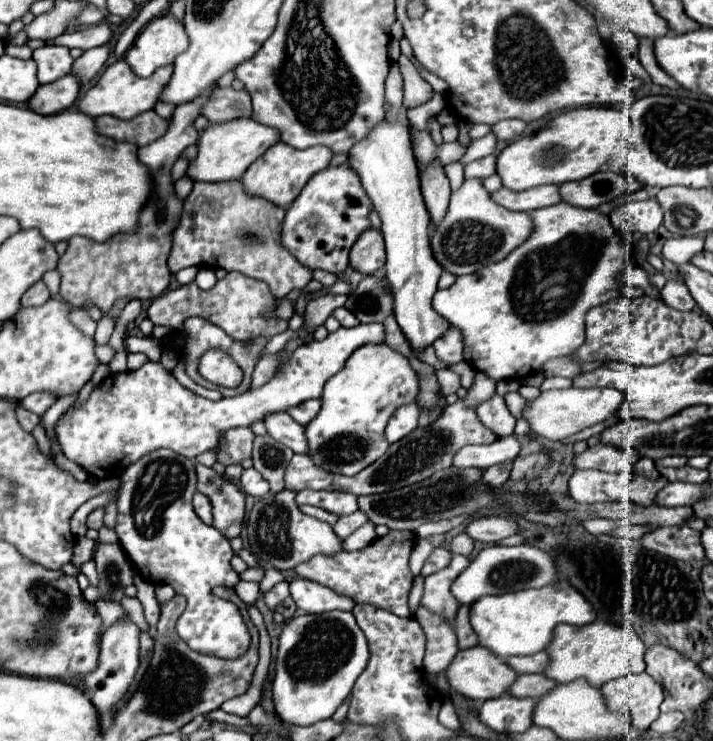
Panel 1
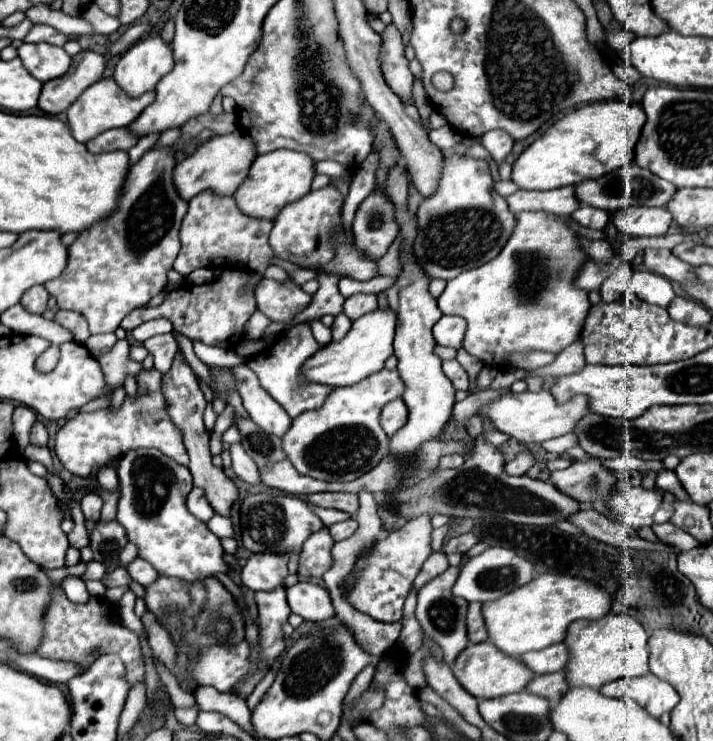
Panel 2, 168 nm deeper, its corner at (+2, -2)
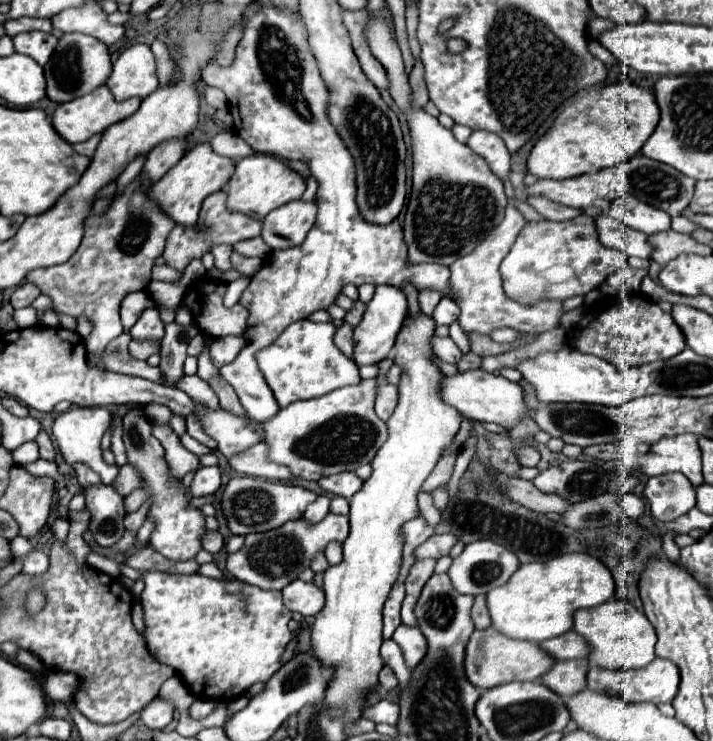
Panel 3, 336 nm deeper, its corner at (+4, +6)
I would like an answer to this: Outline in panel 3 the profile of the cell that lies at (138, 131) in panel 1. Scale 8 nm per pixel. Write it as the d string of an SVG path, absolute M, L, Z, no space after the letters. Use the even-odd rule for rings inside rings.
M96 134L94 138L86 140L86 142L80 142L80 144L74 144L74 150L78 150L78 154L84 154L84 156L92 156L94 150L98 148L98 142L100 142L100 134Z

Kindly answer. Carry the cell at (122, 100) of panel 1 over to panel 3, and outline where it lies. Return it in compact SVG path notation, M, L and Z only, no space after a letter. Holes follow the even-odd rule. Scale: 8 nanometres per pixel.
M102 84L96 90L92 90L90 94L84 94L82 98L76 98L76 100L60 104L56 108L54 116L52 116L52 124L54 124L56 132L62 134L64 140L68 140L70 144L76 144L76 142L84 142L90 136L104 132L108 126L128 118L130 114L134 114L138 110L140 102L142 102L142 98L130 98L126 102L116 102L116 98L112 96L110 88L106 84Z

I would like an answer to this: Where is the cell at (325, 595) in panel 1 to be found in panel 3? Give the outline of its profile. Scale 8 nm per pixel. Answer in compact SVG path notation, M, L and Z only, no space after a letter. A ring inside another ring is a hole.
M294 580L290 586L282 590L284 606L292 612L300 612L302 616L316 616L324 608L324 590L312 582Z

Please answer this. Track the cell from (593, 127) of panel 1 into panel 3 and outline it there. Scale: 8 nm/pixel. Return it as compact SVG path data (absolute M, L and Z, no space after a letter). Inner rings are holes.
M618 82L612 86L604 86L580 98L572 106L566 106L556 116L554 124L546 130L544 136L540 136L540 140L530 150L526 168L536 178L538 176L572 178L578 174L590 174L578 170L598 172L602 168L618 166L636 156L646 138L654 132L658 118L660 110L652 90L640 88L632 82Z

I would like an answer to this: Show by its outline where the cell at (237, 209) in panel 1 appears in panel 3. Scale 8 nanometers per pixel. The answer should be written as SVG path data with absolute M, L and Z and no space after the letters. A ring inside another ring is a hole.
M216 192L202 202L198 226L176 226L170 232L168 242L166 242L166 250L162 256L164 256L168 266L184 272L184 268L194 258L202 258L206 252L210 252L210 246L216 246L216 244L230 244L232 246L240 240L250 240L250 238L260 236L260 230L262 230L262 220L248 218L240 212L230 212L226 208L226 192Z

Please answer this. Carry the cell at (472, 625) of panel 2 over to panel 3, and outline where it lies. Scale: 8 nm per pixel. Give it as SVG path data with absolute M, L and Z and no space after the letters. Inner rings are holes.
M476 596L474 606L472 606L472 620L478 630L484 630L490 626L490 614L486 608L486 596Z

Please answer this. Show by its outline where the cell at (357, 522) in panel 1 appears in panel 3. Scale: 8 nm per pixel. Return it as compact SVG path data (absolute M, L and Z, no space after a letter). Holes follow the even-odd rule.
M328 514L322 522L314 526L302 526L302 520L294 520L270 532L248 534L246 544L238 552L228 554L226 570L236 580L258 586L262 590L282 590L292 580L296 580L296 576L304 568L308 568L308 564L302 564L302 560L310 560L318 550L324 550L330 540L344 542L348 532L350 532L348 516Z

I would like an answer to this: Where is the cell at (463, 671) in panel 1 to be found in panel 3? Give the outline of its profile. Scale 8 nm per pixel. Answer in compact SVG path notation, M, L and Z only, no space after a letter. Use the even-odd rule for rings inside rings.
M492 626L486 630L474 630L470 636L470 642L466 646L466 660L464 660L464 672L466 678L476 688L494 688L506 682L526 682L526 680L538 680L548 668L554 664L554 660L536 644L524 642L524 640L512 640L494 630Z

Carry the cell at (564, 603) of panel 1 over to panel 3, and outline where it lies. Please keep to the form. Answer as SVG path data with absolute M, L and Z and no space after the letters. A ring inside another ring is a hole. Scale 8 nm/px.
M564 554L548 562L522 564L506 586L494 588L488 594L488 610L492 626L508 638L542 642L556 638L572 628L572 614L578 608L592 608L614 598L616 586L610 570L588 554Z

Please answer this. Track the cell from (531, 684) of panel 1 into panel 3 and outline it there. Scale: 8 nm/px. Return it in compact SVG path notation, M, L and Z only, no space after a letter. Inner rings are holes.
M566 660L554 662L554 666L540 678L542 684L554 690L558 696L568 698L586 688L588 662L586 660Z

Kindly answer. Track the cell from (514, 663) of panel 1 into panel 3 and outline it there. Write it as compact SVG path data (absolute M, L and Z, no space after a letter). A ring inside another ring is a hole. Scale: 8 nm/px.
M574 630L558 636L558 638L550 638L540 642L542 650L546 650L546 654L550 654L554 660L574 660L574 658L586 658L588 654L588 642L574 634Z

